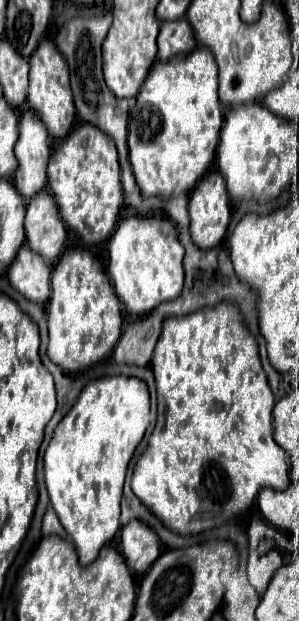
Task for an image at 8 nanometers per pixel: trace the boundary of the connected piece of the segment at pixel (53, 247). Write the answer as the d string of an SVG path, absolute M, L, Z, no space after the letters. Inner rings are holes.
M43 190L27 204L25 216L25 236L27 246L37 252L45 262L55 264L65 248L67 228L59 218L57 204L53 196Z

